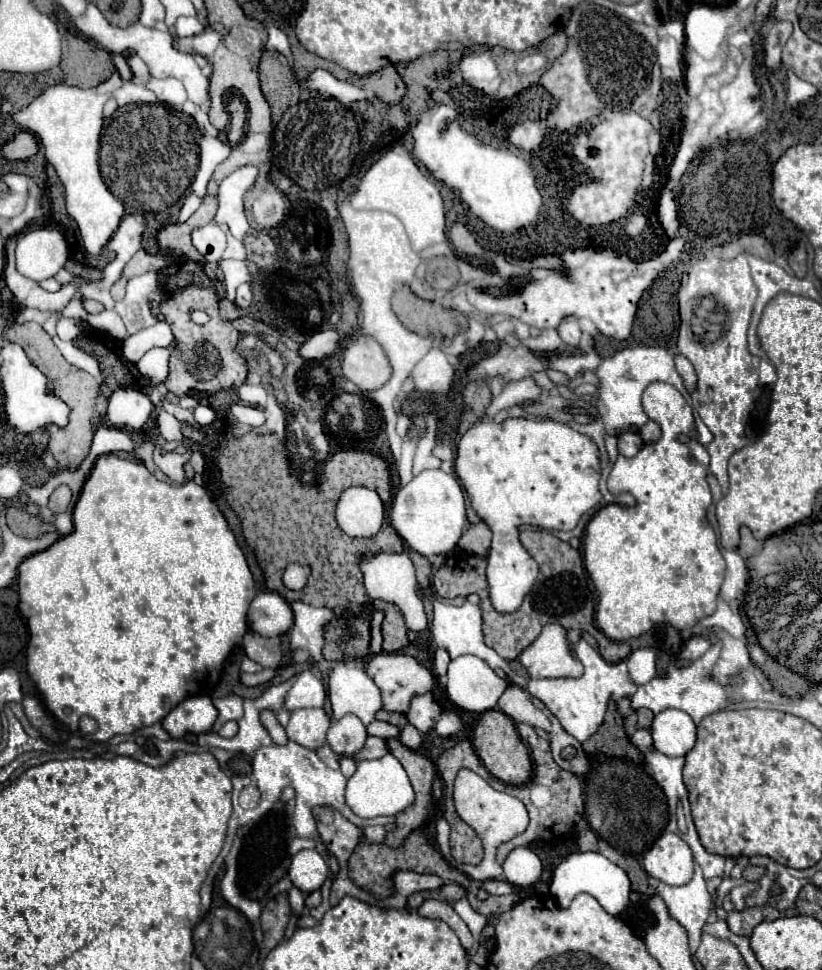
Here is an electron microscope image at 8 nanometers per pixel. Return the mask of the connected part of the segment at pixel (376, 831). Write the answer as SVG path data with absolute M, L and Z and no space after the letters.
M363 827L363 833L369 843L383 843L387 831L383 827Z

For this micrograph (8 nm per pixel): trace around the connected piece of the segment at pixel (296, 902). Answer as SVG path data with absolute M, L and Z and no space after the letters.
M291 887L289 889L289 903L291 903L291 911L295 915L301 915L301 905L303 905L303 895L297 887Z

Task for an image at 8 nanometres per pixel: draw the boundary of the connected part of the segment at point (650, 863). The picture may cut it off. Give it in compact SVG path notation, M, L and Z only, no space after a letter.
M663 833L647 851L643 867L667 885L685 885L693 877L693 851L679 835Z

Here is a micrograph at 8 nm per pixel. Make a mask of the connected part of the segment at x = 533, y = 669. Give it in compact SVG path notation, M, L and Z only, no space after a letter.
M557 623L545 625L539 637L519 655L519 661L531 679L579 677L583 673L581 661L571 653L567 631Z

